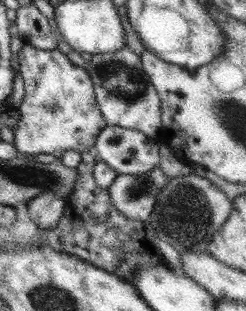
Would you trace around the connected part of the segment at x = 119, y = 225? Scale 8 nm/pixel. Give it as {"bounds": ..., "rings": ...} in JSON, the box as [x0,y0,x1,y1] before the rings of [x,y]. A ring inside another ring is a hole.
{"bounds":[34,152,166,283],"rings":[[[93,152],[82,153],[81,163],[75,168],[78,179],[72,195],[65,203],[63,216],[55,229],[38,228],[39,240],[34,245],[72,254],[131,283],[139,267],[154,267],[159,264],[166,266],[165,258],[159,249],[153,246],[155,232],[151,228],[150,220],[145,222],[129,219],[114,207],[108,189],[99,186],[94,179],[95,164]]]}

